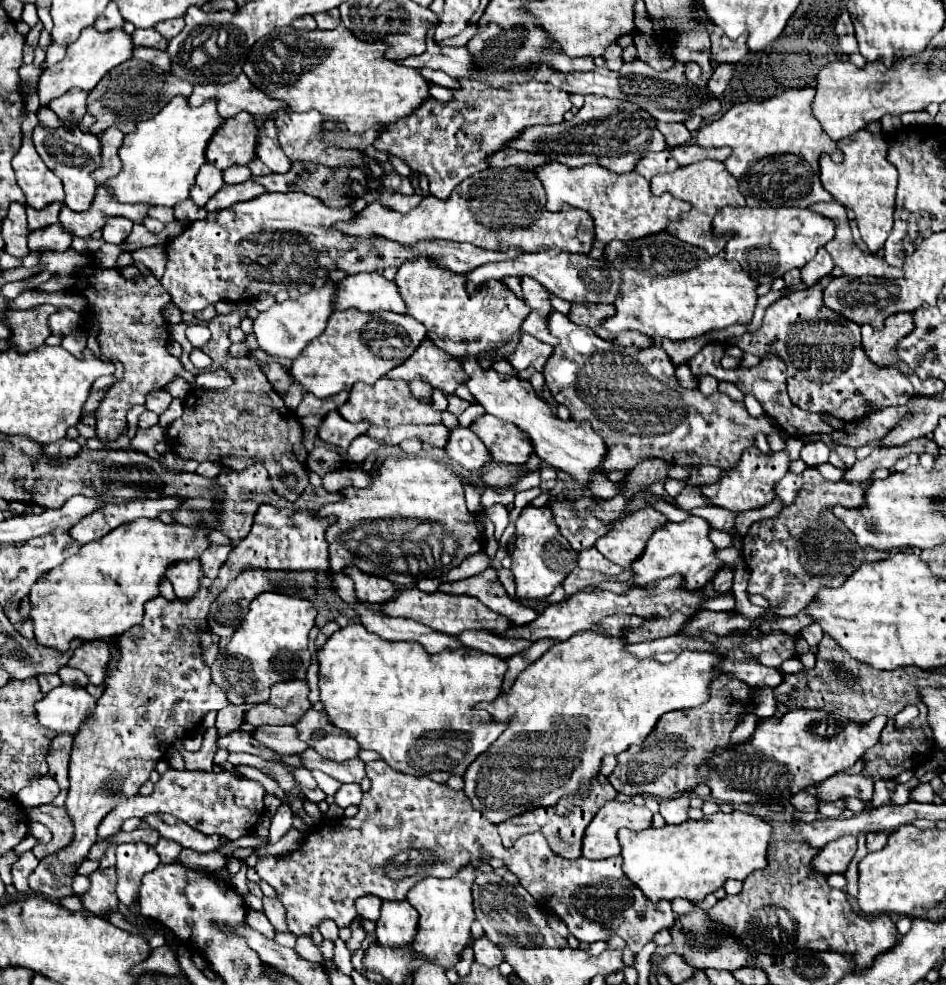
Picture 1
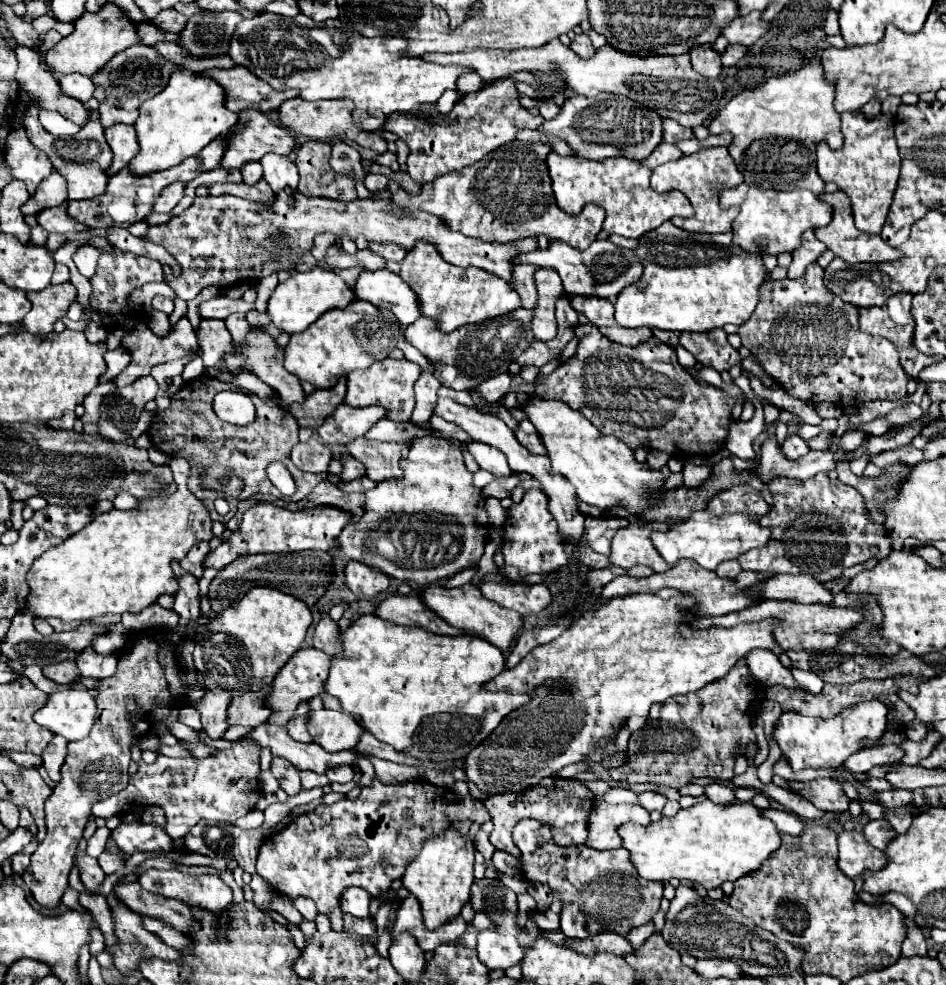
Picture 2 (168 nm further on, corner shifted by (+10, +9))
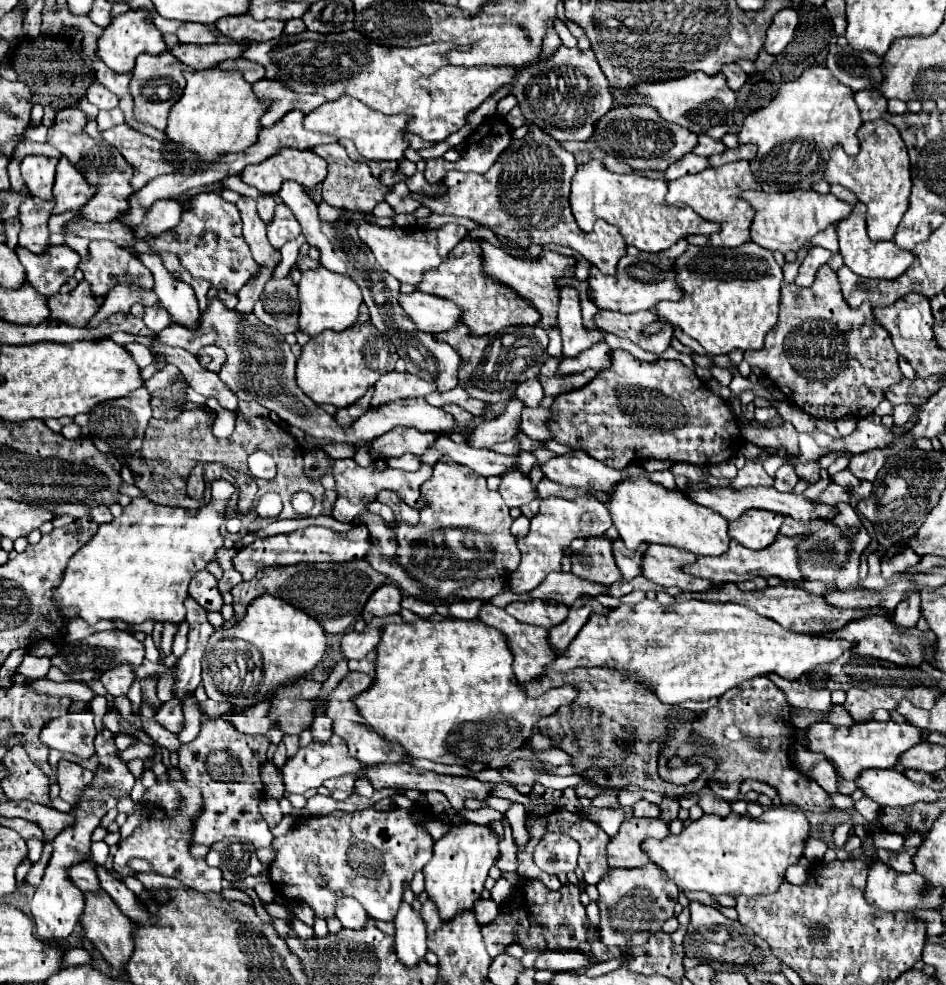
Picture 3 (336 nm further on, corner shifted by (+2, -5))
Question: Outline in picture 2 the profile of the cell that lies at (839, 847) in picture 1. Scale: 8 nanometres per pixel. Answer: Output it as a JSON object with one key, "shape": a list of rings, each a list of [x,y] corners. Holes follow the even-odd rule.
{"shape":[[[842,831],[838,835],[838,847],[838,867],[850,879],[862,877],[864,873],[876,873],[876,869],[884,869],[884,865],[888,865],[888,857],[884,857],[884,851],[872,847],[862,831]]]}

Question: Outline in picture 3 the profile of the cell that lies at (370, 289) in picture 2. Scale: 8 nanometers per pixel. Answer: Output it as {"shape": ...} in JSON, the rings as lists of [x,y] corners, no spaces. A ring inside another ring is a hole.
{"shape":[[[414,291],[410,295],[400,293],[398,303],[406,317],[424,333],[440,333],[458,325],[460,309],[452,301],[446,301],[436,295]]]}

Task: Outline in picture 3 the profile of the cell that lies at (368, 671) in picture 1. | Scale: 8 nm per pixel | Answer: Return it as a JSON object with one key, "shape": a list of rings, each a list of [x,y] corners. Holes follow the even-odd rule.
{"shape":[[[442,619],[438,623],[432,623],[432,621],[414,621],[414,623],[402,623],[402,625],[386,625],[382,629],[382,635],[380,635],[380,643],[376,647],[376,675],[374,675],[374,681],[372,685],[362,691],[360,695],[354,697],[354,705],[358,707],[360,715],[366,719],[366,723],[388,743],[388,745],[394,745],[398,743],[404,753],[408,757],[414,757],[414,759],[428,759],[428,761],[434,761],[434,763],[444,763],[444,765],[460,765],[460,767],[468,767],[472,763],[482,763],[482,761],[492,761],[496,759],[500,753],[502,757],[508,757],[514,749],[522,747],[522,743],[532,735],[532,727],[534,723],[540,719],[540,717],[546,717],[550,713],[554,713],[560,705],[568,705],[574,697],[576,697],[576,689],[574,687],[558,687],[558,689],[550,689],[548,693],[544,693],[542,697],[538,699],[530,699],[518,685],[518,679],[514,677],[514,671],[512,671],[512,653],[508,651],[508,645],[506,645],[506,639],[500,631],[496,631],[494,627],[484,627],[484,625],[478,625],[474,621],[464,621],[464,619]]]}

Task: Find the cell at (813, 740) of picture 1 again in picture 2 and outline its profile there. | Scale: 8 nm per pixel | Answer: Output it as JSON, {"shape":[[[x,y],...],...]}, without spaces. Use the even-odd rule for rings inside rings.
{"shape":[[[878,699],[848,707],[830,719],[804,717],[796,711],[786,711],[782,713],[780,723],[774,731],[774,739],[780,743],[782,755],[790,759],[790,765],[794,771],[800,771],[804,767],[840,769],[852,753],[864,747],[874,747],[878,743],[878,739],[884,735],[888,727],[886,715],[888,715],[888,707]]]}

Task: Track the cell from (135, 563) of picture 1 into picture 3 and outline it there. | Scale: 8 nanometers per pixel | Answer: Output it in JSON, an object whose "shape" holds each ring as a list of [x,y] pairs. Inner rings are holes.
{"shape":[[[224,479],[211,484],[212,498],[202,509],[164,507],[146,497],[134,499],[124,513],[104,523],[68,561],[60,585],[52,591],[60,607],[76,607],[88,625],[102,619],[144,623],[184,621],[184,599],[192,575],[204,569],[222,547],[220,525],[235,486]]]}

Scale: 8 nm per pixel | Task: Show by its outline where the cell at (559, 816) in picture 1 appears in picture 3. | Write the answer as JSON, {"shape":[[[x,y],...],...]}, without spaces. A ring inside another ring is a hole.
{"shape":[[[568,813],[562,819],[564,829],[558,825],[556,831],[570,835],[574,841],[578,841],[580,845],[580,857],[578,857],[578,867],[584,873],[584,879],[588,883],[598,883],[600,875],[608,869],[606,863],[606,843],[608,843],[608,835],[596,825],[592,823],[588,817],[580,815],[580,813]]]}

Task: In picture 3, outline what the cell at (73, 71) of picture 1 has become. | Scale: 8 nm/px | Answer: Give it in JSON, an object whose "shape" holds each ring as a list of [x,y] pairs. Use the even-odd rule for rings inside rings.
{"shape":[[[128,11],[122,13],[118,17],[112,19],[112,23],[104,29],[104,33],[98,39],[98,49],[96,49],[96,57],[100,61],[104,61],[112,71],[116,73],[128,73],[134,67],[134,61],[140,53],[148,53],[148,55],[160,55],[164,53],[168,47],[162,41],[162,33],[152,25],[150,17],[146,11]]]}

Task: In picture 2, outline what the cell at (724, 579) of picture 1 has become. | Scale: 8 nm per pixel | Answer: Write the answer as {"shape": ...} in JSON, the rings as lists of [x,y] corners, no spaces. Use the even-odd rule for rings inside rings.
{"shape":[[[726,561],[726,563],[722,563],[722,565],[716,569],[716,573],[718,573],[720,577],[730,577],[730,579],[734,579],[734,577],[738,577],[738,575],[742,573],[742,569],[740,569],[740,563],[738,563],[738,561]]]}

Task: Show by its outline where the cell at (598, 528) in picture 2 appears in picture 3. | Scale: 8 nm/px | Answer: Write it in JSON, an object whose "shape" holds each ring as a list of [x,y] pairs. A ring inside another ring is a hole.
{"shape":[[[628,551],[628,553],[614,553],[614,561],[616,561],[616,567],[620,569],[622,577],[626,581],[630,581],[632,577],[640,575],[640,567],[638,567],[638,553],[636,551]]]}

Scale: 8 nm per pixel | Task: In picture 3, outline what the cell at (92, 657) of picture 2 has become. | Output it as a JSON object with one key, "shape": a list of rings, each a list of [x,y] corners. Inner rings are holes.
{"shape":[[[120,665],[120,667],[114,667],[114,669],[102,673],[102,683],[112,697],[126,695],[132,681],[134,681],[134,673],[128,665]]]}

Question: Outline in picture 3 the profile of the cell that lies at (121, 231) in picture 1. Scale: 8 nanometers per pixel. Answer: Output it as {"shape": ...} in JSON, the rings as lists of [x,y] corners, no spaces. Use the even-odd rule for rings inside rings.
{"shape":[[[142,253],[142,255],[138,255],[138,259],[152,271],[154,281],[156,281],[154,293],[158,295],[160,303],[168,309],[172,319],[176,323],[182,323],[188,329],[196,329],[200,313],[198,313],[198,301],[196,301],[194,289],[188,283],[184,283],[182,279],[174,277],[164,267],[160,255]]]}

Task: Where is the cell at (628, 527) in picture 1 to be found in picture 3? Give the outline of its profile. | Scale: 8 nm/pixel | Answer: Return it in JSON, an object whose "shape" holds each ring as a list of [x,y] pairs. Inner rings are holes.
{"shape":[[[650,543],[642,557],[640,573],[662,587],[674,585],[682,591],[692,591],[692,593],[706,591],[712,587],[710,583],[706,583],[700,577],[690,577],[690,575],[682,573],[682,565],[692,563],[694,559],[696,559],[694,553],[676,549],[674,545]]]}

